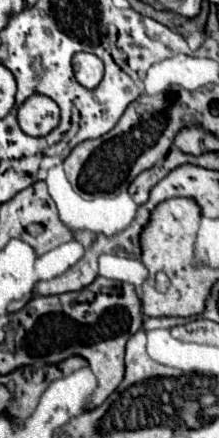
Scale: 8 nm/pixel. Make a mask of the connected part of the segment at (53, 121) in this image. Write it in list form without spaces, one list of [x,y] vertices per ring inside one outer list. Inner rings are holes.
[[[33,95],[19,107],[17,119],[23,133],[45,137],[59,125],[59,107],[45,95]]]

